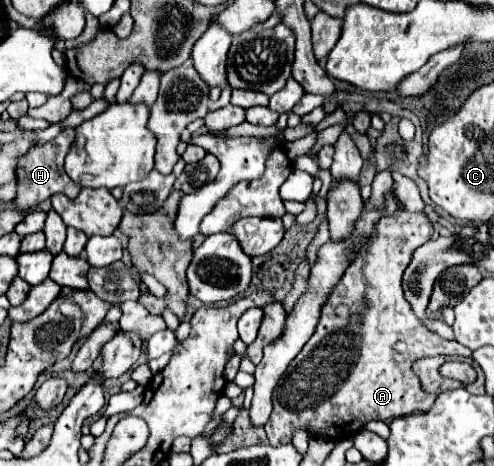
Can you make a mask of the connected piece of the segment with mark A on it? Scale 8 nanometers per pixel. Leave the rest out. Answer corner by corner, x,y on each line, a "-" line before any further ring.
395,210
393,216
385,216
377,222
377,228
373,232
373,238
369,238
357,258
349,264
345,270
341,282
335,286
333,294
329,296
327,306
323,306
323,314
319,320
319,326
315,334
309,338
309,342
303,346
303,350
293,358
285,374
281,376
281,382
277,382
273,390
273,412
271,418
265,424
265,432
269,438
269,444
279,446
291,442
293,430
317,430
329,436
331,440
337,438
351,438
355,430
359,430
363,424
371,420
383,420
391,422
393,418
407,416
413,412
425,412
433,406
435,394
425,394
417,374
413,372
413,362
417,358
425,356
471,356
473,352
455,342
445,340
421,326
417,316
413,314
409,302
403,296
401,278
411,262
413,250
417,246
425,244
433,234
433,224
425,218
423,212
407,212
407,210

